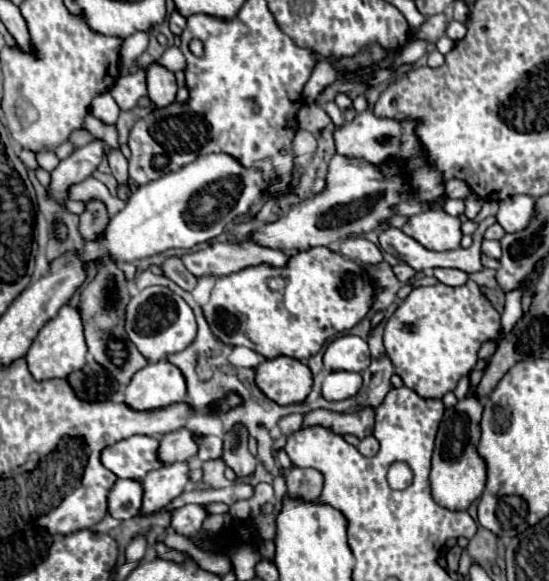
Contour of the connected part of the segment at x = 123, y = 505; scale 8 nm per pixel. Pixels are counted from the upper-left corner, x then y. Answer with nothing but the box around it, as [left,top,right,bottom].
[109,480,143,520]

